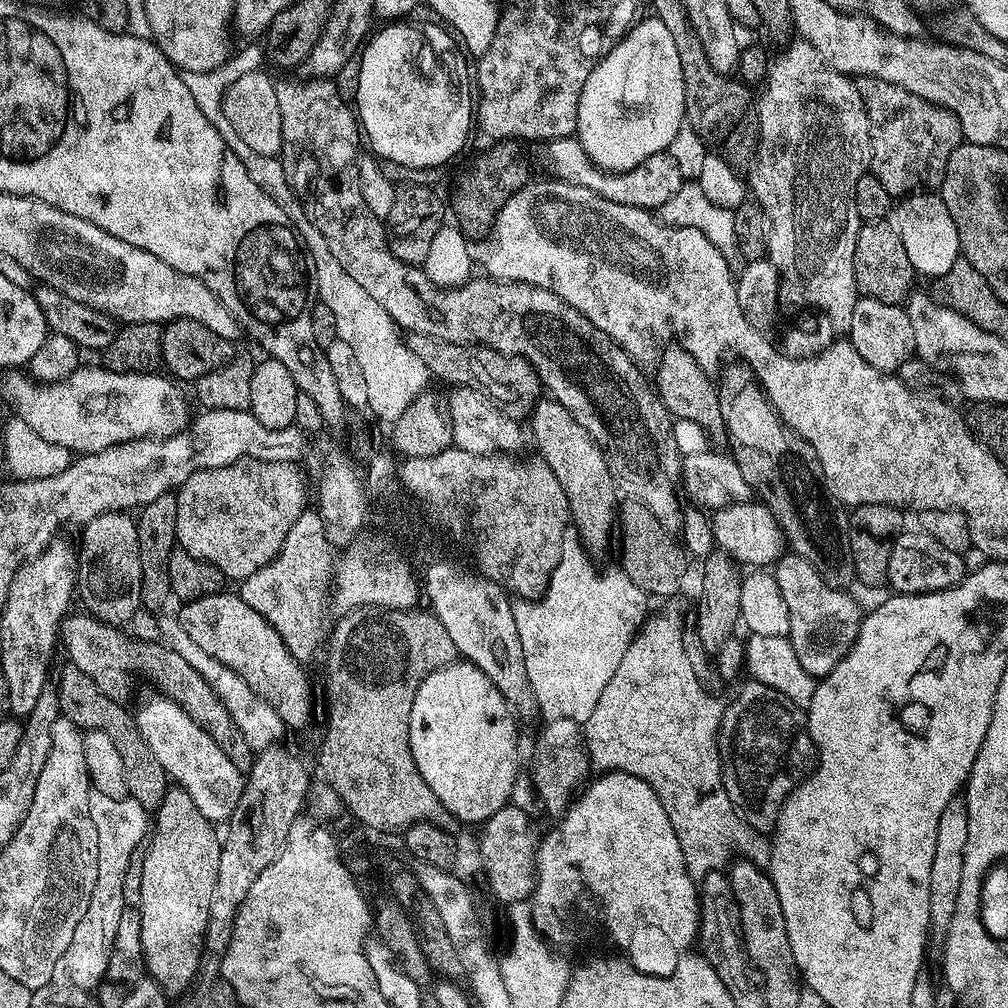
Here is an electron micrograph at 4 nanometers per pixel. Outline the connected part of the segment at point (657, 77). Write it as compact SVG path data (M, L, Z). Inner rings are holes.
M655 18L643 20L637 19L629 28L628 33L613 46L602 59L594 66L590 78L586 78L586 86L582 86L582 98L578 102L578 122L576 123L575 135L578 137L581 146L586 150L591 158L600 168L607 169L608 172L625 172L650 158L659 152L667 152L670 142L674 142L674 134L685 127L684 119L684 75L682 74L682 61L678 59L678 49L674 47L674 37L670 35L670 30L662 26L662 22Z

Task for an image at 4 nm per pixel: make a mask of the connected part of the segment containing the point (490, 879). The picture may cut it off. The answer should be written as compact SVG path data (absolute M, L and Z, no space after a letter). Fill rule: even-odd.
M506 806L485 820L480 832L480 864L484 867L484 880L492 896L501 906L525 902L536 887L536 849L538 832L532 820L520 808Z

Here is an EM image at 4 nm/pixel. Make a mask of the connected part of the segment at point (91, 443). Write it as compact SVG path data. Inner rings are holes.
M81 366L65 380L43 385L27 375L16 375L20 374L9 375L12 377L4 384L4 396L17 412L13 413L38 438L46 438L46 442L65 448L69 454L102 452L132 440L174 436L190 424L188 400L180 389L183 387L167 375L122 374L103 366Z

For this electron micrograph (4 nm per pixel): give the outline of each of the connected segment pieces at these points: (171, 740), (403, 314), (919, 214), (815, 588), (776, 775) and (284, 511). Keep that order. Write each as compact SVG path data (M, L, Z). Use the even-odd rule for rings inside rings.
M167 698L159 699L146 701L140 709L135 709L134 712L138 730L142 734L142 738L146 738L146 746L150 746L150 754L154 754L154 758L158 758L169 781L175 787L186 790L186 794L190 794L190 798L194 798L194 806L198 806L198 810L202 810L205 818L213 822L227 821L232 811L238 806L240 796L244 793L245 777L236 769L234 762L230 762L230 758L226 758L226 754L220 749L218 742L214 742L214 738L210 738L210 734L206 734L206 730L202 730L202 726L198 722L194 722L194 718L190 718L190 714L186 714L186 710L182 710L182 706L178 706Z
M282 78L276 80L276 101L278 102L278 110L282 118L282 134L284 135L282 156L286 161L287 167L290 169L292 188L296 192L296 196L299 198L302 206L305 208L310 222L312 222L314 226L318 226L322 238L326 238L326 246L330 246L330 251L333 252L334 258L338 258L338 262L342 262L342 266L346 269L346 274L350 274L350 278L354 278L354 282L358 282L358 286L363 286L366 290L366 294L370 294L370 298L374 298L374 302L378 302L378 306L382 306L382 310L386 310L386 314L390 314L390 318L394 321L396 327L403 330L405 333L407 333L407 331L417 332L415 334L417 337L431 338L442 344L481 344L484 348L494 348L497 352L501 352L507 356L519 356L521 360L525 360L539 378L543 391L547 393L551 399L557 400L562 406L566 406L566 410L570 410L570 414L574 414L574 422L578 422L578 426L582 426L588 431L590 438L594 438L594 442L600 447L602 454L606 458L606 466L610 470L612 480L615 482L617 489L619 489L625 497L645 504L650 510L650 514L654 514L654 518L658 518L658 522L662 522L662 526L666 531L675 533L677 529L681 527L682 519L682 507L680 508L680 502L676 498L676 492L678 496L678 460L674 455L674 445L670 435L670 417L659 395L657 395L651 387L648 389L647 386L640 381L639 374L636 373L630 365L607 364L604 360L610 359L612 351L614 351L612 341L609 340L607 336L603 336L593 324L590 324L581 312L571 308L565 300L558 298L558 296L550 290L535 288L531 284L505 284L491 278L483 278L484 280L473 278L469 280L467 284L463 284L459 288L441 290L430 282L430 278L424 272L423 267L403 264L401 260L394 258L394 254L390 254L385 221L381 219L381 217L373 214L370 210L370 206L366 206L366 198L362 198L360 170L358 167L358 157L362 152L362 149L360 149L360 142L362 144L362 129L361 125L358 123L357 113L350 107L349 101L344 99L342 94L336 89L335 79L308 79L310 80L282 80Z
M925 190L913 195L903 197L894 208L894 227L898 238L902 238L902 246L906 246L906 258L910 258L913 273L931 278L945 276L954 266L954 262L961 259L960 239L958 238L958 226L954 226L954 218L950 218L950 210L946 210L946 202L935 191Z
M781 555L774 565L774 575L778 590L786 601L786 610L790 610L790 630L788 636L802 662L806 674L823 678L838 666L838 662L852 649L860 633L862 611L856 600L847 591L832 588L820 577L820 572L810 566L801 556Z
M748 682L724 709L720 723L720 766L724 769L724 785L730 802L754 831L772 834L776 831L780 811L788 796L804 783L813 771L816 746L808 730L808 718L803 707L791 704L781 692L764 684Z
M245 458L236 460L226 466L204 468L201 472L190 474L190 478L186 478L184 485L175 493L176 501L178 502L177 545L188 551L194 558L210 562L229 581L243 582L246 578L250 578L250 574L262 570L262 566L266 566L280 553L282 542L286 542L286 534L290 534L290 526L294 526L294 522L298 522L298 518L306 510L306 504L304 504L304 480L300 477L298 469L299 467L296 464L291 464L290 462L266 462L265 460L249 460Z

